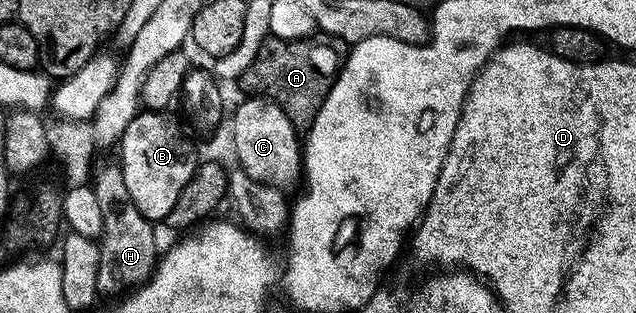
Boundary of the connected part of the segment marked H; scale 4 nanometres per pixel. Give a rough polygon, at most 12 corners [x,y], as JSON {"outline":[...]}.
{"outline":[[120,166],[94,176],[99,289],[134,292],[161,259]]}

